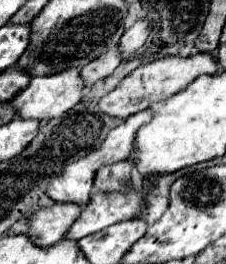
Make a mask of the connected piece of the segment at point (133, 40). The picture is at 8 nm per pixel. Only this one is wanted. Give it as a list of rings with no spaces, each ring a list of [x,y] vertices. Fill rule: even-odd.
[[[147,18],[143,20],[137,20],[129,30],[125,30],[125,34],[121,36],[121,42],[119,42],[119,50],[129,56],[129,54],[135,54],[147,40],[151,32],[151,22]]]

